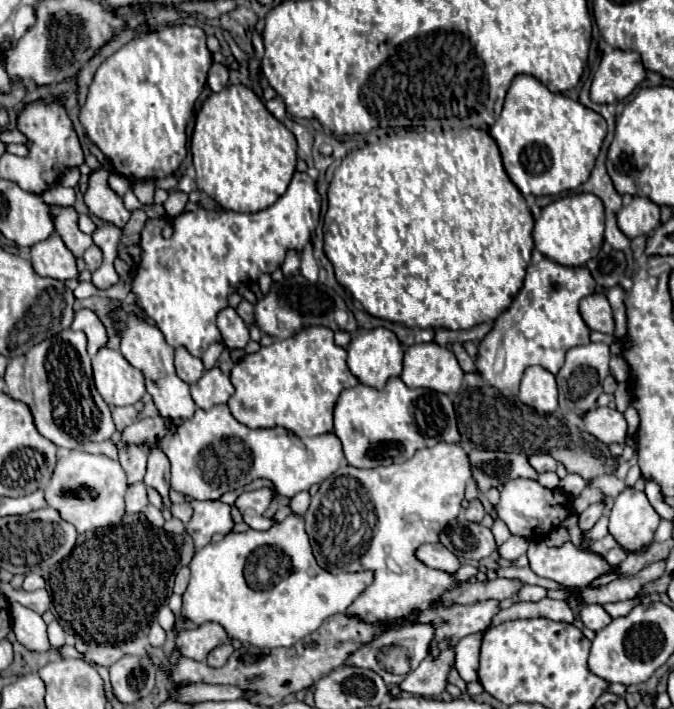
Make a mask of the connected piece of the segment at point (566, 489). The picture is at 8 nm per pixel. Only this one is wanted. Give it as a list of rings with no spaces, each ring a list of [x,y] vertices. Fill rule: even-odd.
[[[567,474],[561,482],[559,482],[559,490],[565,494],[565,496],[577,496],[581,490],[585,488],[585,480],[579,476],[579,474]]]

